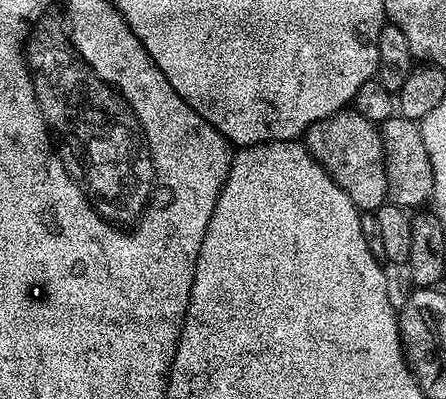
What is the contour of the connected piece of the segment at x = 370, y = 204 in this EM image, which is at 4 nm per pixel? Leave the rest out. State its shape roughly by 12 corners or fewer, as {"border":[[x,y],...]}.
{"border":[[346,108],[308,126],[309,155],[358,211],[389,193],[381,132]]}

